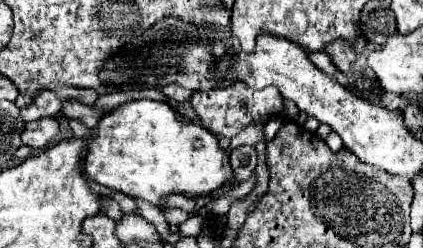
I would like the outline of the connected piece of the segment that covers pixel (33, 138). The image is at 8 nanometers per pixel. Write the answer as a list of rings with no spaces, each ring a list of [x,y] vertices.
[[[43,117],[25,125],[21,135],[23,143],[33,149],[43,149],[45,143],[51,143],[59,135],[59,119],[57,117]]]

